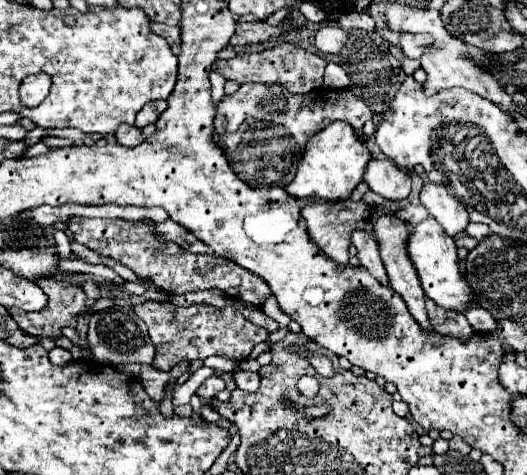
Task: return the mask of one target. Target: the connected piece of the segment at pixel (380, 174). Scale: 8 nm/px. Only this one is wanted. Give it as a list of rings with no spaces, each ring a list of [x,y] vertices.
[[[370,160],[364,172],[364,182],[372,192],[388,200],[404,200],[410,194],[410,174],[394,166],[392,160]]]

